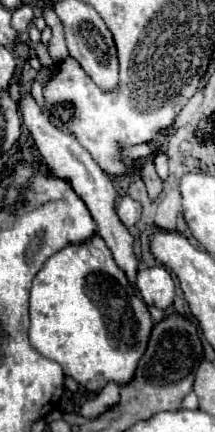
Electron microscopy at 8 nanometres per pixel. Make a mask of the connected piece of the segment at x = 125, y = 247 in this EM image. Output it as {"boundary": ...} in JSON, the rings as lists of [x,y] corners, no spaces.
{"boundary":[[[22,95],[18,101],[18,107],[22,111],[22,119],[24,125],[28,127],[38,153],[42,155],[44,163],[52,169],[52,173],[56,177],[68,179],[74,187],[74,191],[80,195],[80,199],[86,203],[86,207],[90,209],[96,225],[98,225],[98,235],[106,241],[108,249],[114,255],[116,265],[120,265],[120,269],[124,269],[128,281],[132,283],[132,287],[136,289],[136,273],[138,273],[138,259],[134,255],[134,237],[130,235],[130,231],[122,225],[122,221],[116,215],[116,191],[112,187],[110,177],[96,165],[96,161],[90,157],[90,153],[76,141],[74,135],[70,135],[68,131],[62,131],[58,127],[52,125],[52,121],[42,113],[42,109],[38,107],[38,103],[34,101],[32,95]]]}

